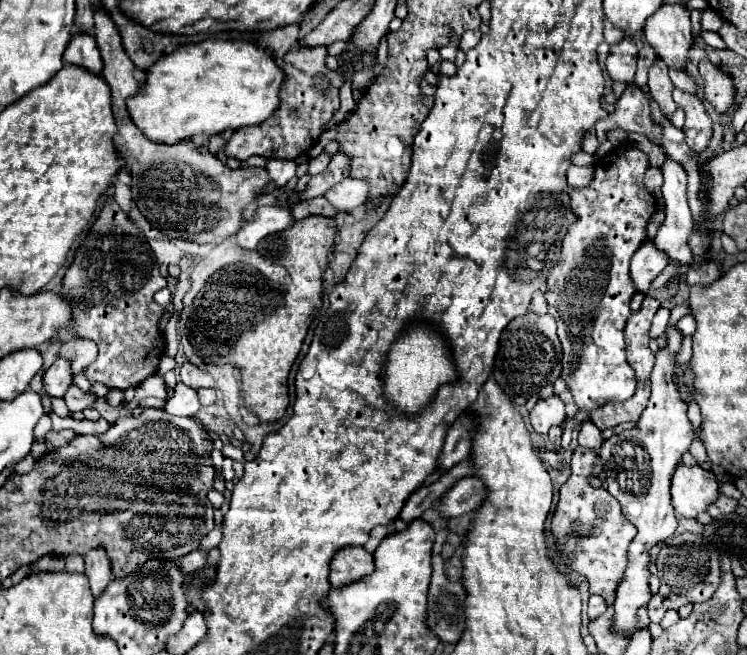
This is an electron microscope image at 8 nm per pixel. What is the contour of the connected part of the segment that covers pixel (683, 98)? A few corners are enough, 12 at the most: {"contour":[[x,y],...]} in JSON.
{"contour":[[678,88],[674,102],[684,108],[690,150],[702,154],[712,138],[712,120],[702,102]]}

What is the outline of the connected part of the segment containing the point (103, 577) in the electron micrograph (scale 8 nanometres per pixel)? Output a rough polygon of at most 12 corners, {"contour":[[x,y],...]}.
{"contour":[[102,548],[84,556],[94,598],[112,580],[110,560]]}

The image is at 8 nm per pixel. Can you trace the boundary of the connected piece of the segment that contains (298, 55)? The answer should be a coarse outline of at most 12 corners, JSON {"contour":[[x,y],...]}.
{"contour":[[326,48],[290,50],[278,110],[224,154],[294,160],[338,110]]}

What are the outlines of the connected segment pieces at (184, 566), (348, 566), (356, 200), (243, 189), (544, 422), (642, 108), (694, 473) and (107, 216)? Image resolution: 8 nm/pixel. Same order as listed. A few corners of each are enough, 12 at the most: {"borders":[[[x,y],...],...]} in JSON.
{"borders":[[[200,550],[178,558],[178,570],[190,574],[206,564]],[[362,546],[340,548],[330,584],[342,588],[374,572]],[[346,178],[324,198],[338,212],[366,204],[370,186]],[[96,10],[114,148],[138,210],[204,244],[244,224],[264,168],[230,170],[192,140],[154,144],[126,98],[140,88],[118,30]],[[556,394],[540,398],[530,410],[538,434],[566,418],[564,402]],[[626,88],[616,110],[594,126],[600,142],[608,132],[662,136],[650,118],[648,98]],[[678,464],[674,510],[696,518],[720,496],[714,474]],[[112,196],[76,248],[60,296],[98,344],[90,384],[158,372],[166,286]]]}

